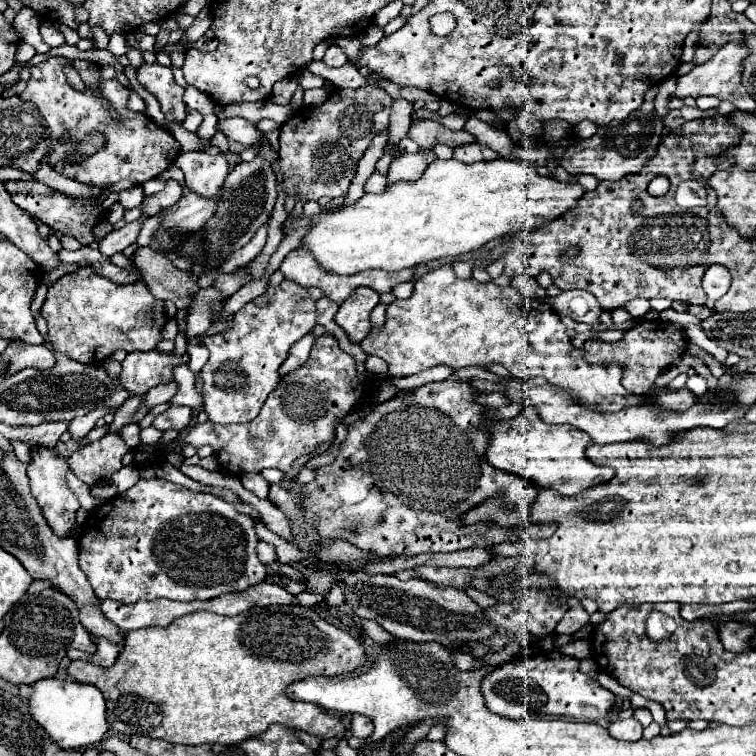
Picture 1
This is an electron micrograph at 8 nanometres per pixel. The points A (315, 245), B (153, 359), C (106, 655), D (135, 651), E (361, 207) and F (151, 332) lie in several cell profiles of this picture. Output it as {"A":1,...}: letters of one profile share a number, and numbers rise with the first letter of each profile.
{"A":1,"B":2,"C":3,"D":4,"E":1,"F":5}

